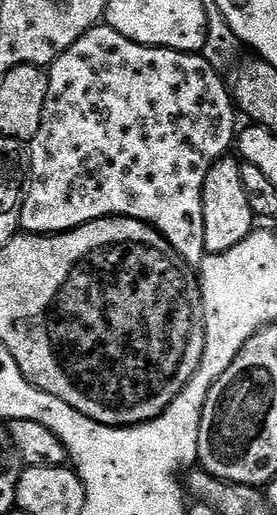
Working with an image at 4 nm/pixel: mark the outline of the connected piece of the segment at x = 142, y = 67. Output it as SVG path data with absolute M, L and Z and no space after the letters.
M107 26L91 28L70 50L66 50L47 69L48 93L44 99L42 122L38 126L38 134L30 141L30 167L26 172L26 191L24 205L20 208L20 226L25 233L51 236L58 232L69 232L86 222L100 220L104 216L125 216L141 220L156 231L162 233L166 242L190 266L200 265L205 258L204 219L202 218L202 194L206 174L210 174L210 166L224 156L229 155L234 137L237 135L236 116L232 93L225 77L210 66L202 55L194 52L176 52L172 48L151 48L145 44L136 44L130 38L118 34L118 30Z

